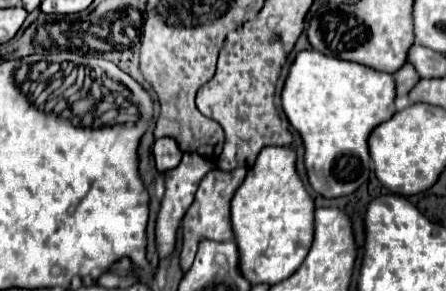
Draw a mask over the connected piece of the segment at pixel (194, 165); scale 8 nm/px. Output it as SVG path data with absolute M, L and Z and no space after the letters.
M185 153L179 167L167 171L167 181L165 181L167 191L165 191L165 197L161 201L161 211L159 211L159 217L157 217L157 255L159 255L159 259L165 259L175 251L179 223L181 223L185 211L189 209L189 205L193 203L193 197L195 197L195 191L197 191L201 179L211 169L213 169L213 165L205 157L201 157L197 153Z

